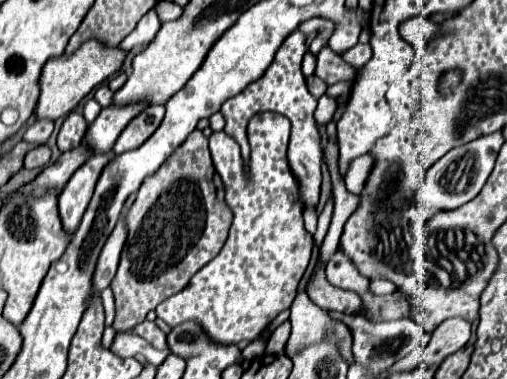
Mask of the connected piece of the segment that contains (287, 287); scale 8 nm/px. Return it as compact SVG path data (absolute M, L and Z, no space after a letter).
M262 112L252 116L247 126L247 136L252 150L252 178L246 180L242 172L242 158L240 148L236 140L232 140L224 132L214 132L210 136L210 152L214 166L218 174L224 180L226 186L226 202L234 212L234 222L228 234L228 240L220 254L208 262L200 272L194 274L190 284L174 294L172 298L160 302L156 306L158 318L168 322L170 326L176 326L184 320L198 320L204 328L204 332L222 344L238 344L240 340L254 340L260 336L260 332L282 312L288 310L294 296L300 278L306 272L306 266L312 256L312 236L304 228L302 220L302 204L300 204L300 192L296 178L292 176L288 162L286 162L286 148L288 148L291 124L284 116L276 112Z

